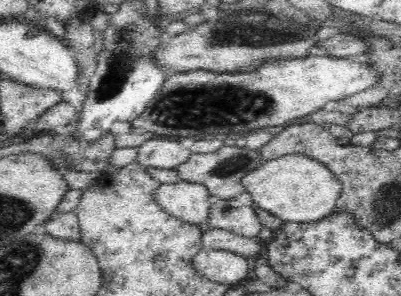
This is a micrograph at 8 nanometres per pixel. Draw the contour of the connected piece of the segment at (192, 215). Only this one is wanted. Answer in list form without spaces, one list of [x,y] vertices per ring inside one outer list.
[[[191,181],[163,183],[155,192],[155,199],[169,211],[189,224],[207,223],[214,199],[204,184]]]

